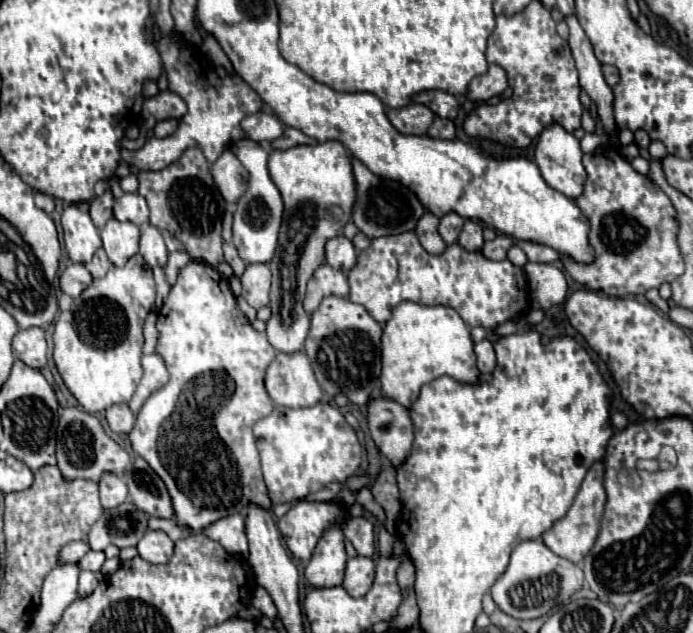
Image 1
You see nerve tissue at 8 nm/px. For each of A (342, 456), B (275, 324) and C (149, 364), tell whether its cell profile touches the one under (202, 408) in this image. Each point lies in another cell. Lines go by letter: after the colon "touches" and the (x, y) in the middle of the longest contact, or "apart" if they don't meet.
A: touches (259, 455)
B: touches (270, 343)
C: touches (164, 384)

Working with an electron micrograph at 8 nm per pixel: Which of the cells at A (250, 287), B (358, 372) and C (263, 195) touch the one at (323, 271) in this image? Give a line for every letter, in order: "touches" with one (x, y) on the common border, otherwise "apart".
A: apart
B: touches (325, 297)
C: apart

